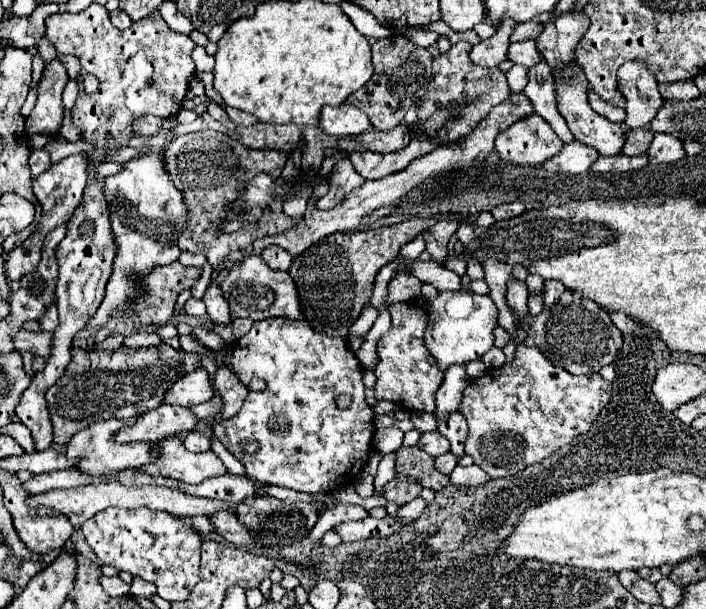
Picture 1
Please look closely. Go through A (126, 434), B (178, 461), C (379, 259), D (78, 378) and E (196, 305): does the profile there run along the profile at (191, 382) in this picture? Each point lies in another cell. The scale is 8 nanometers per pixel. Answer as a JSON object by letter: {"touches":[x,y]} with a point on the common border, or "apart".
{"A":{"touches":[177,404]},"B":"apart","C":"apart","D":{"touches":[177,379]},"E":"apart"}

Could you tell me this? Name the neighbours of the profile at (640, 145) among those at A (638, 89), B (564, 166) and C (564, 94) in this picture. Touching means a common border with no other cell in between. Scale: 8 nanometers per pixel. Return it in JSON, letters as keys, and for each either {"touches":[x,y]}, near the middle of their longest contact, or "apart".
{"A":{"touches":[637,128]},"B":"apart","C":{"touches":[624,142]}}

